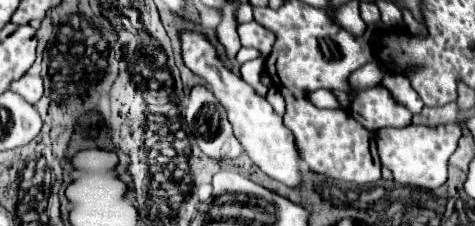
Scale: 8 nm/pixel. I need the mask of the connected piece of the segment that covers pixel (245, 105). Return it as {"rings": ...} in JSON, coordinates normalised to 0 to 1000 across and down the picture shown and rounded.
{"rings":[[[383,128],[375,146],[375,173],[383,208],[387,288],[404,323],[421,332],[438,367],[455,438],[472,465],[472,482],[480,491],[480,527],[493,562],[493,588],[505,615],[518,677],[526,686],[526,704],[573,792],[585,792],[606,827],[632,819],[636,792],[632,792],[632,739],[627,739],[627,668],[623,668],[615,588],[598,562],[594,518],[573,482],[573,465],[556,429],[547,429],[505,332],[488,323],[467,279],[467,261],[455,235],[451,190],[429,146]]]}

